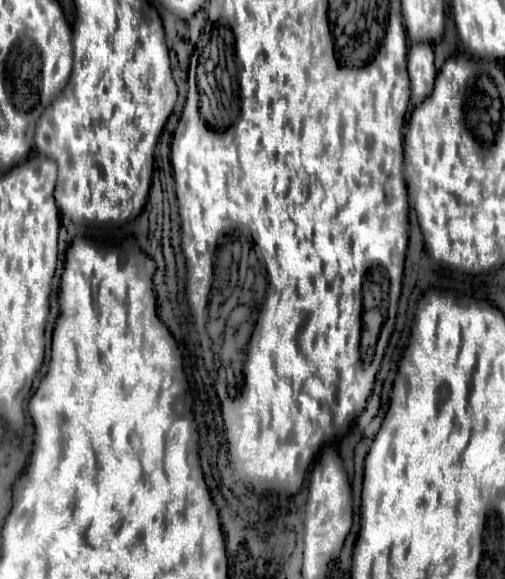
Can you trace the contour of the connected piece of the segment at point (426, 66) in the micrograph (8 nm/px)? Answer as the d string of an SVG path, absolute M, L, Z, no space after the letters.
M412 43L408 51L408 75L410 75L410 101L412 105L420 105L424 99L432 95L436 67L434 67L434 51L430 43Z

